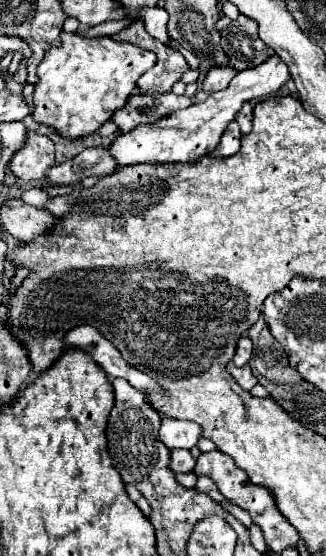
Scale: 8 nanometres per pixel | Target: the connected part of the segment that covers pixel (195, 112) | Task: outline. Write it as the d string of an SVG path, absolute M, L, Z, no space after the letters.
M272 56L256 68L238 72L226 90L220 90L218 94L208 96L204 102L192 104L184 110L176 110L170 116L156 120L154 124L142 124L142 126L132 128L126 134L116 136L108 146L110 156L116 160L118 166L132 166L140 162L152 162L152 164L194 162L196 158L208 154L212 148L218 146L224 128L234 120L236 112L242 108L246 100L270 96L286 80L290 80L288 66L278 56Z

